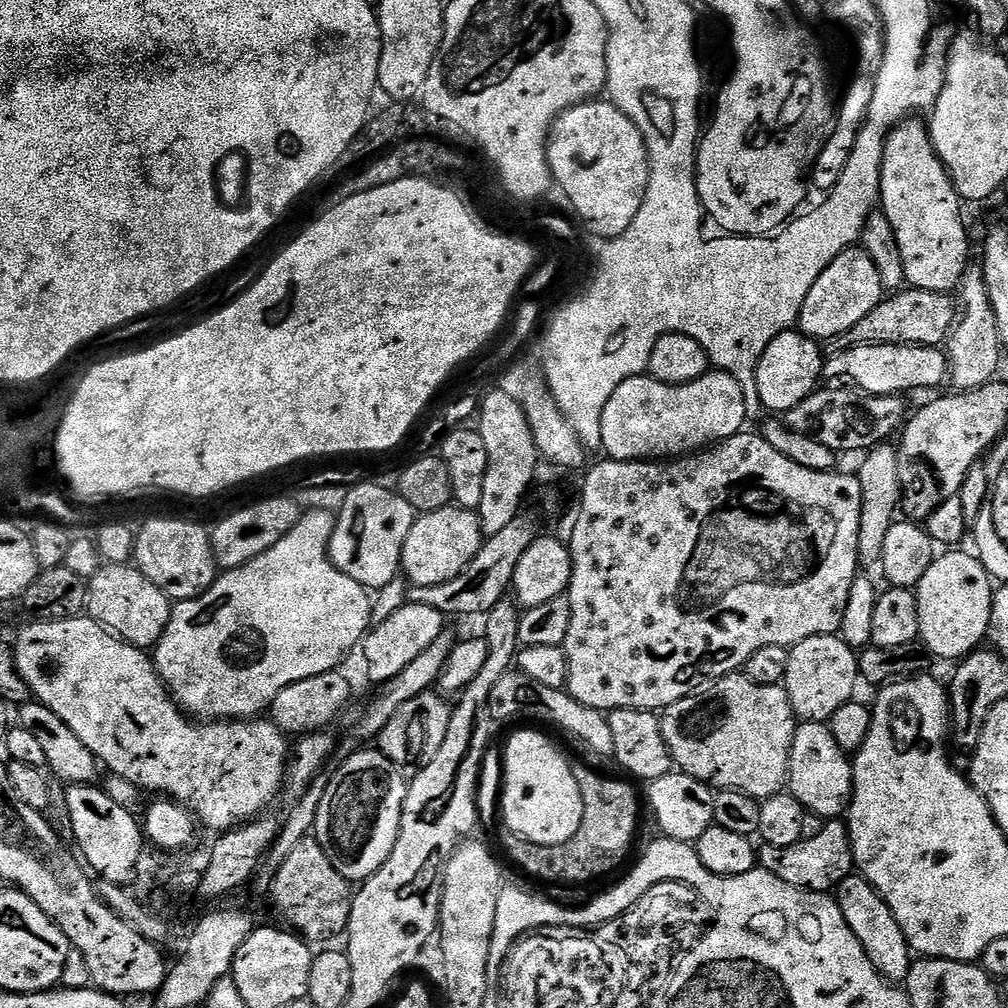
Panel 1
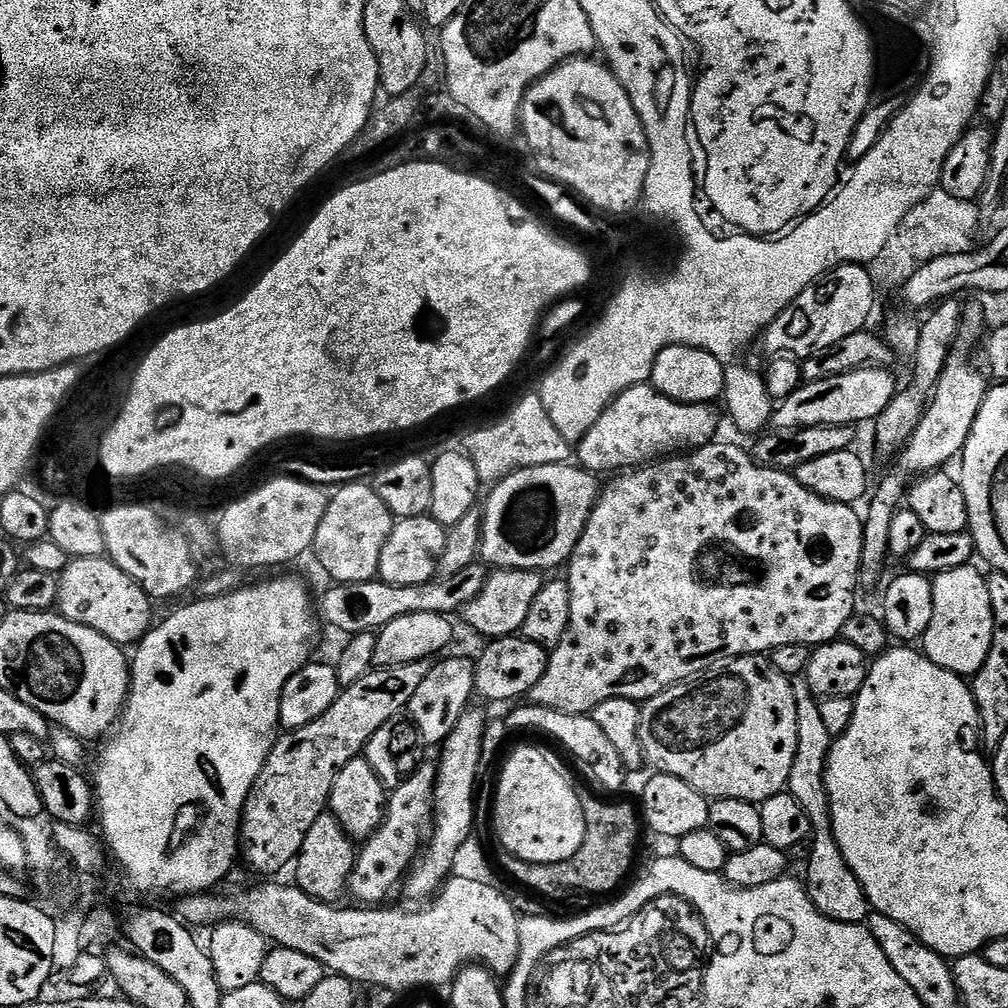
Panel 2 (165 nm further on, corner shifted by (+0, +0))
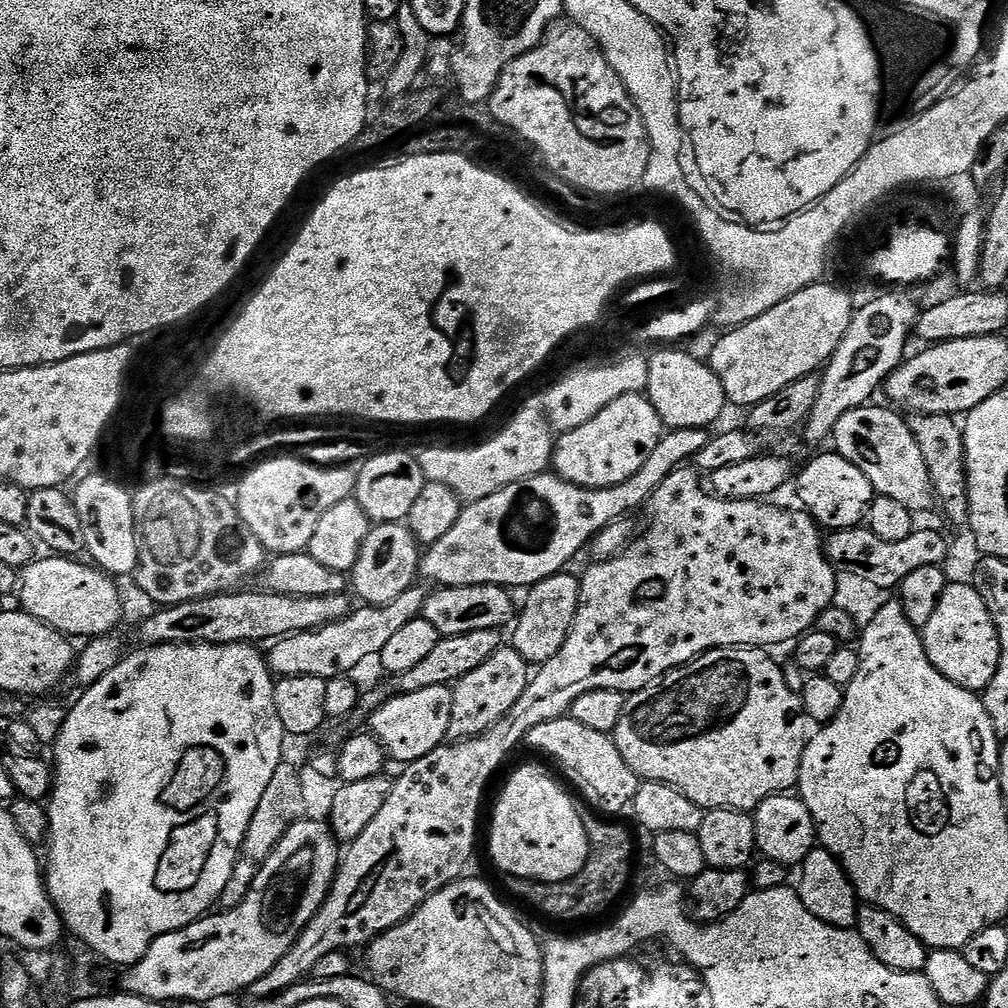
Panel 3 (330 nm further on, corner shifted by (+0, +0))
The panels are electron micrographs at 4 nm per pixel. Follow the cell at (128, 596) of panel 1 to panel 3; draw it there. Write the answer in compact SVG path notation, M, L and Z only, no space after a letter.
M59 554L49 557L49 560L33 560L20 572L19 607L69 638L93 638L115 633L124 616L117 581L91 563L79 564L79 559Z

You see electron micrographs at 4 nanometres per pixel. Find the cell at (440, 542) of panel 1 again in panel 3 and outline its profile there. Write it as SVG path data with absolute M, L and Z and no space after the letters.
M407 523L376 524L369 527L362 542L362 550L350 573L351 591L356 591L364 599L361 601L368 606L394 602L398 594L406 594L406 590L417 583L421 557L422 545L409 530Z

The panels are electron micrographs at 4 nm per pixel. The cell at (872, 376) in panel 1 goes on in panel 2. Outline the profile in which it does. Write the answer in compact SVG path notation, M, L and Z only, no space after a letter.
M854 367L846 373L822 378L820 381L801 383L786 399L775 405L771 427L777 433L787 434L797 428L814 426L857 426L875 422L882 410L890 406L898 391L898 383L884 368Z

